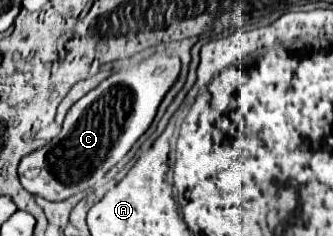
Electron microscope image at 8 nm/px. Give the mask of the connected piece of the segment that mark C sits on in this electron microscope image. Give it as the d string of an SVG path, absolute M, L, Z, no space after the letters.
M152 54L140 64L118 70L102 80L68 110L56 138L22 158L18 176L24 190L58 202L92 188L148 130L164 94L174 84L178 74L178 56Z

